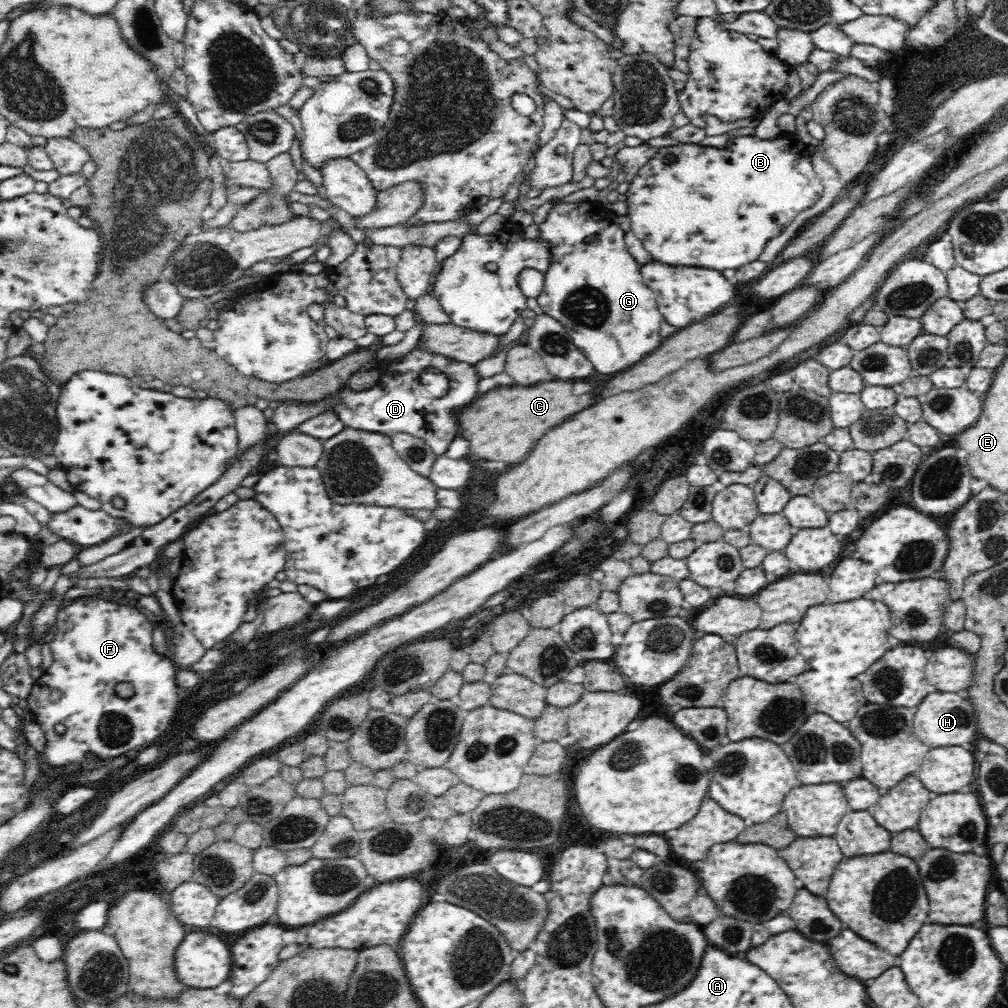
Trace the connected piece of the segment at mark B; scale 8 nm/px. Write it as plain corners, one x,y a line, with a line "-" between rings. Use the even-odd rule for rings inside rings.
794,132
770,140
734,136
724,148
696,143
660,148
629,183
625,202
632,230
656,262
668,266
712,266
721,271
740,268
760,258
769,240
782,234
798,214
821,198
824,187
811,163
813,153
814,146
797,139

